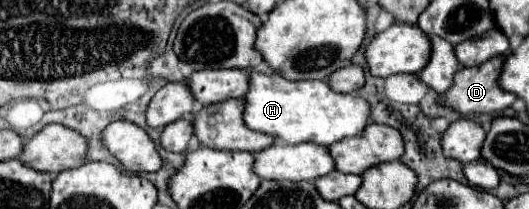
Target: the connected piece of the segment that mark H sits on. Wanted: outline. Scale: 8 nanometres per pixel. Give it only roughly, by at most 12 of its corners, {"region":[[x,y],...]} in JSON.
{"region":[[252,71],[244,121],[328,147],[370,125],[370,103],[324,81]]}

